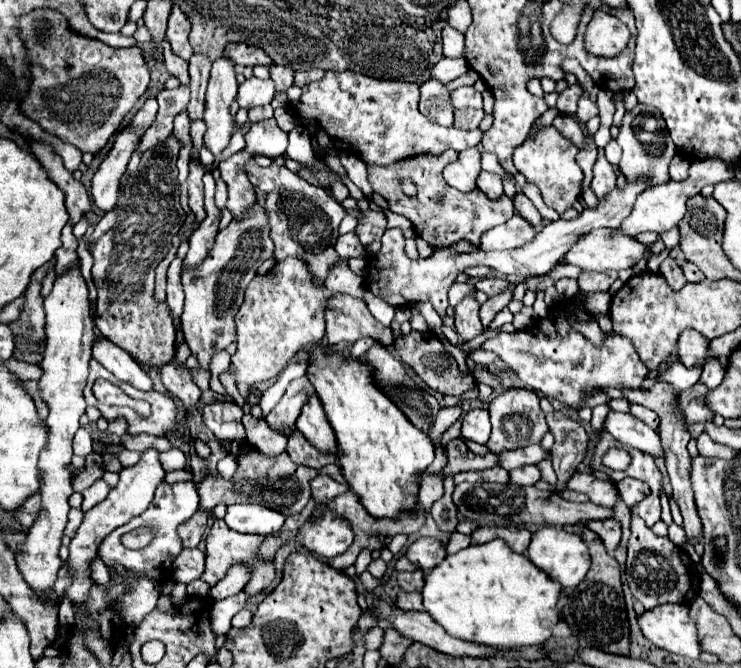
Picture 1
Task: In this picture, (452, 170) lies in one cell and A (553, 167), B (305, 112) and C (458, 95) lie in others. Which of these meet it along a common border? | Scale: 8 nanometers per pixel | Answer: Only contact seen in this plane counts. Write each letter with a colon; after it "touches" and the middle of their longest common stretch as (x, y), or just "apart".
A: apart
B: touches (467, 148)
C: apart

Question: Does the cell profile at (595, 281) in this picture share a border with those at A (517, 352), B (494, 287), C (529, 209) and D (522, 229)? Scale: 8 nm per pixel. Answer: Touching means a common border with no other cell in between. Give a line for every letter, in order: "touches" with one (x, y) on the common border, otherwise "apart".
A: touches (592, 291)
B: apart
C: apart
D: apart

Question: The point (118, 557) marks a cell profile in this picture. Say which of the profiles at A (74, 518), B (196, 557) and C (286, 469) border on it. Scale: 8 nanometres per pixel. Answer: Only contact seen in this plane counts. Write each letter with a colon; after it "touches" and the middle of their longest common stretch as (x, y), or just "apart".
A: apart
B: touches (172, 563)
C: touches (188, 517)

